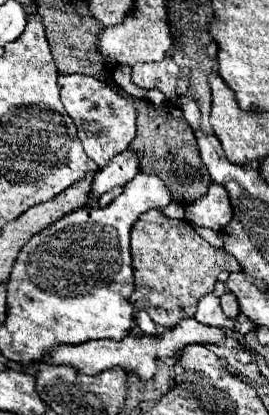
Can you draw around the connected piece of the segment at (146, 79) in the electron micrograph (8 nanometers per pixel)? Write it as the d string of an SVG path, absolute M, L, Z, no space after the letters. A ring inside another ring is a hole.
M164 57L159 62L136 63L132 67L132 83L142 89L160 89L167 101L178 100L176 81L179 71L172 57Z

